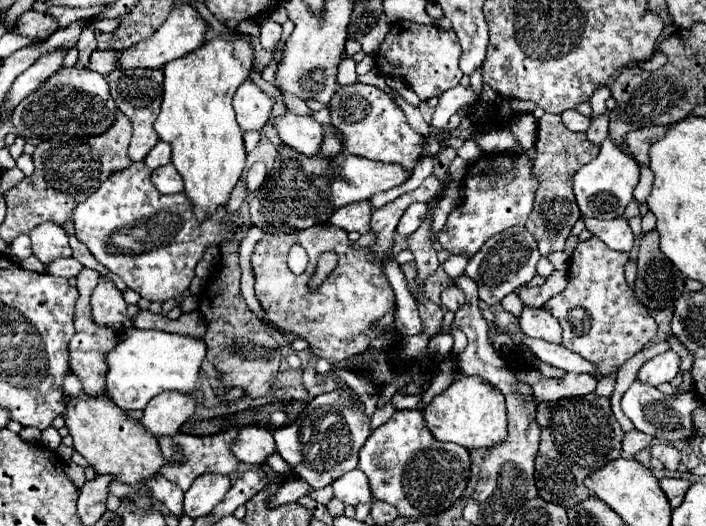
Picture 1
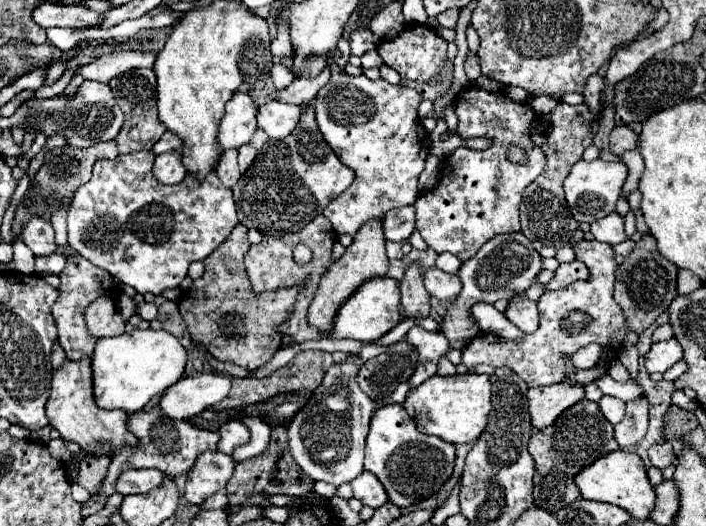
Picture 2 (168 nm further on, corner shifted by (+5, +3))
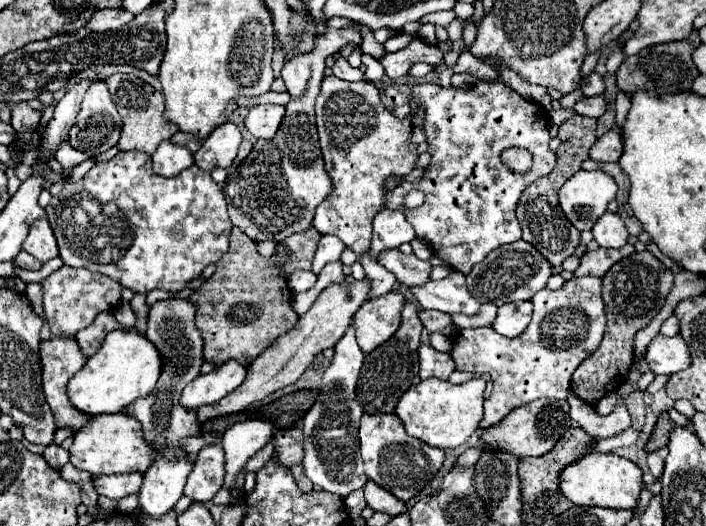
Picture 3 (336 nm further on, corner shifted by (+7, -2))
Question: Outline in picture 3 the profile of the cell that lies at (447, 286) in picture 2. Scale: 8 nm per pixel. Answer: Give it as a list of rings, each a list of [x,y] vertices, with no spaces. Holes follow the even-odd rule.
[[[398,248],[382,252],[380,264],[386,266],[398,278],[398,282],[408,286],[424,286],[424,282],[430,280],[432,264],[416,258],[414,254],[404,256]]]

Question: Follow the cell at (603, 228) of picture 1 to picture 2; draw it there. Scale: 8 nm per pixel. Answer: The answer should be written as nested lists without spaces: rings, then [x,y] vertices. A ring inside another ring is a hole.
[[[610,213],[604,219],[594,221],[590,225],[590,231],[596,241],[608,243],[608,245],[618,245],[628,239],[624,233],[624,219],[618,213]]]

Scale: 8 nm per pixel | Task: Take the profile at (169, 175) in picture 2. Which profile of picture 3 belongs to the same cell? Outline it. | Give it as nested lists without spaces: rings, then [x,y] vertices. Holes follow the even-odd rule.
[[[164,140],[158,146],[158,150],[152,154],[152,162],[154,162],[154,172],[158,176],[174,178],[182,170],[192,166],[194,158],[192,158],[190,150],[184,150],[184,146],[174,146],[172,142]]]

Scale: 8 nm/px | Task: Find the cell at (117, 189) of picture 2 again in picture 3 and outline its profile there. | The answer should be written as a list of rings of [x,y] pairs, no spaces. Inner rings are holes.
[[[118,152],[112,160],[98,162],[80,182],[66,182],[62,194],[52,198],[46,212],[64,264],[100,272],[138,294],[148,294],[154,288],[184,290],[188,280],[200,278],[202,268],[216,264],[226,254],[232,230],[222,186],[212,180],[210,170],[198,170],[192,164],[176,178],[162,178],[154,174],[150,156],[142,152]]]

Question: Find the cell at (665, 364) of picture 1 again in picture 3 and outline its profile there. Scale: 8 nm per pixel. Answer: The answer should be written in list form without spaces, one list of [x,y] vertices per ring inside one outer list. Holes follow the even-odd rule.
[[[658,334],[648,346],[646,362],[654,374],[676,374],[690,366],[690,352],[680,334],[672,338]]]

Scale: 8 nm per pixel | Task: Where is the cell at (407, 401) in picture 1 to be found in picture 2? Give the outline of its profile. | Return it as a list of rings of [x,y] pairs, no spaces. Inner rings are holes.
[[[414,325],[408,331],[408,339],[420,351],[418,367],[416,367],[414,375],[410,377],[410,387],[418,387],[422,381],[426,381],[426,379],[430,379],[430,377],[436,375],[438,361],[448,355],[450,345],[448,345],[448,339],[442,333],[424,331],[418,325]]]

